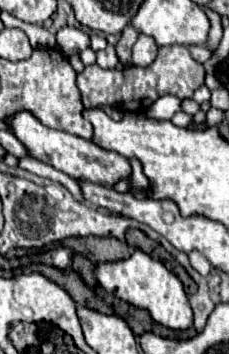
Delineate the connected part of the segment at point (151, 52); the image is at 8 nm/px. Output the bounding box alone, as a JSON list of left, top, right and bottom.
[132,34,158,66]

